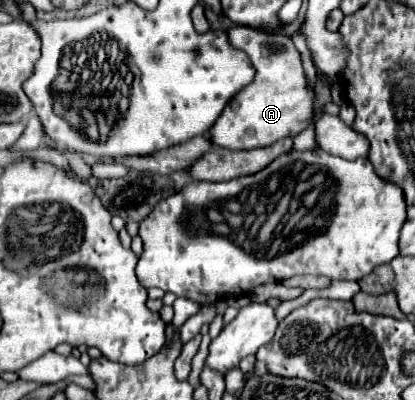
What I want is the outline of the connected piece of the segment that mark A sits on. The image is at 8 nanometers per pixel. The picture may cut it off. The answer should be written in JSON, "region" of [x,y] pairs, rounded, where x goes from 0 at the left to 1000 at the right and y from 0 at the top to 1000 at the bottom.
{"region":[[[564,65],[549,75],[569,120],[588,125],[617,170],[617,195],[602,215],[588,215],[578,235],[540,270],[535,290],[506,325],[516,365],[549,375],[607,375],[670,355],[689,340],[723,335],[757,295],[761,225],[742,210],[728,140],[704,110],[699,90],[675,80],[636,80],[593,65]]]}

